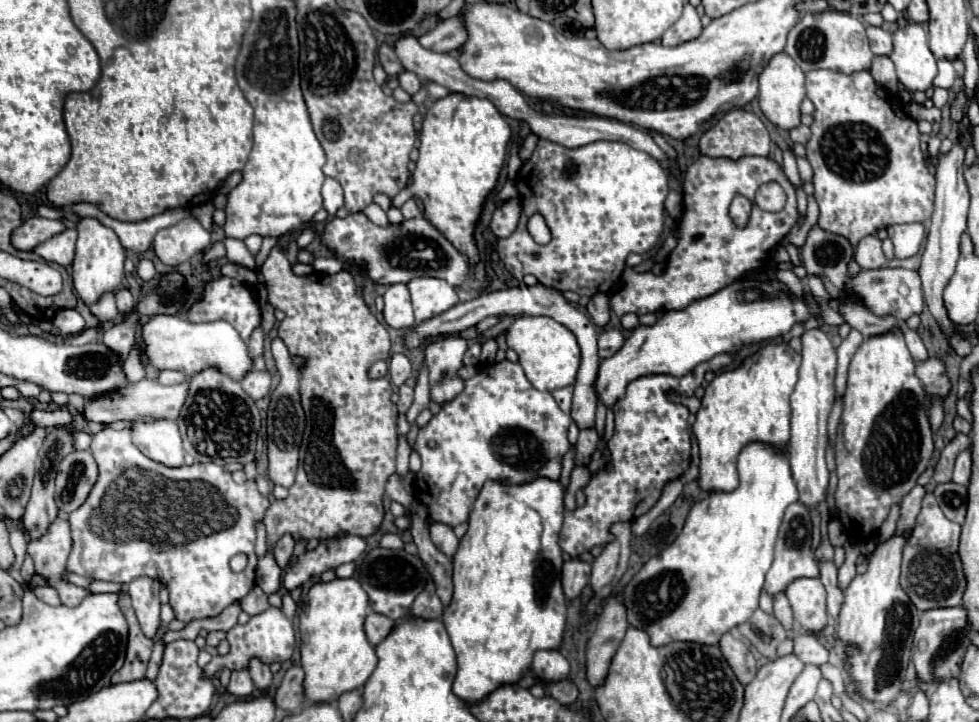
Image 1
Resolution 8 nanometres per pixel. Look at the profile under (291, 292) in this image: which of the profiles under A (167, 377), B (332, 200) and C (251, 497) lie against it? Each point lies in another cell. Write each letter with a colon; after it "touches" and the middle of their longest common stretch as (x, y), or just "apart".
A: apart
B: apart
C: touches (266, 510)

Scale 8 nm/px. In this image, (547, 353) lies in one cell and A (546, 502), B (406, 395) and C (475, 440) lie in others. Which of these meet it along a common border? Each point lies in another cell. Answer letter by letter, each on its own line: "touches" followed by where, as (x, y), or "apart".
A: apart
B: apart
C: touches (529, 380)

